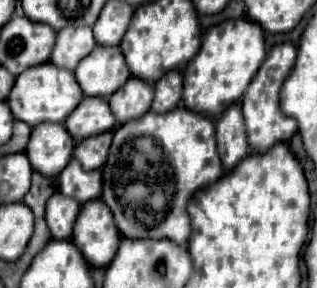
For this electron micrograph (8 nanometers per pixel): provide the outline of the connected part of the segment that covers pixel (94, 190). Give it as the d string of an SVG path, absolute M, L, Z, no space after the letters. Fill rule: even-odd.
M71 158L59 174L59 192L75 198L81 204L93 198L101 198L101 172L85 172L81 164L75 158Z

